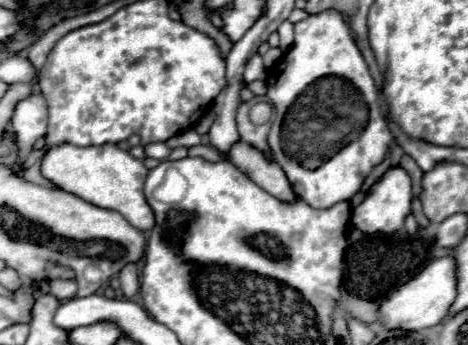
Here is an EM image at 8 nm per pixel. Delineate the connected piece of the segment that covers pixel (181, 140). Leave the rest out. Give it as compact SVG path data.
M185 130L185 132L181 132L181 134L177 134L177 136L173 136L167 144L171 146L171 148L177 148L177 146L195 146L195 144L199 144L201 142L201 138L197 140L197 136L195 136L195 132L193 130Z

